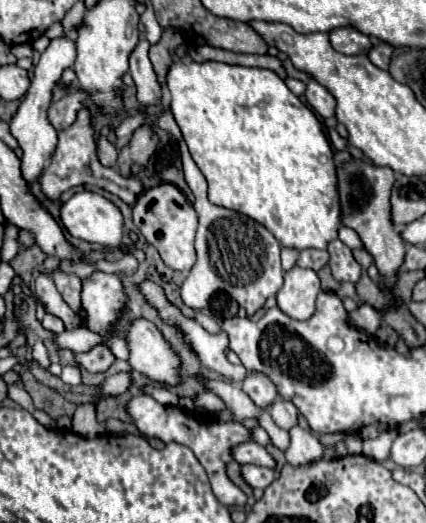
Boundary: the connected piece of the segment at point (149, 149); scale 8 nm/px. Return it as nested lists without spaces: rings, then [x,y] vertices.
[[[148,127],[136,129],[128,145],[118,155],[118,167],[128,167],[130,175],[132,175],[132,165],[146,167],[156,145],[158,145],[158,137]]]

